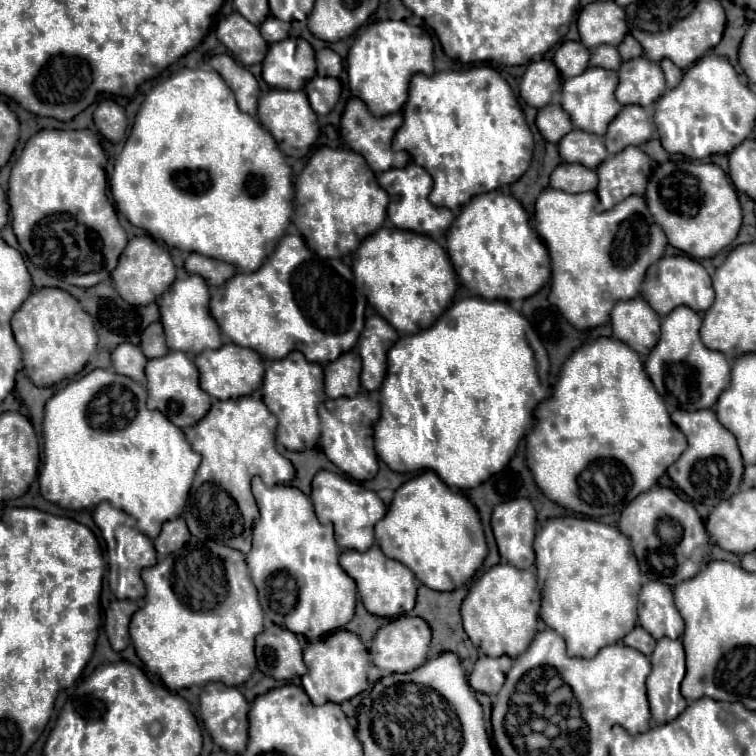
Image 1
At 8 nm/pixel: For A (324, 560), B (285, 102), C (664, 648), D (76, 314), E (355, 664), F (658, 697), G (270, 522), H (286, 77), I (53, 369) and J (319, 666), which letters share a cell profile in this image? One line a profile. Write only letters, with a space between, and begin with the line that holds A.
A G
B
C F
D I
E J
H

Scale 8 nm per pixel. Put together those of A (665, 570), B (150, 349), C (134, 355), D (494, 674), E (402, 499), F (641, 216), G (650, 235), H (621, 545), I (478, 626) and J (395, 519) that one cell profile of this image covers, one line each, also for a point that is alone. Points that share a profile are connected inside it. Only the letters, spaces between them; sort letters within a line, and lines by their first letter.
A
B
C
D
E J
F G
H
I

